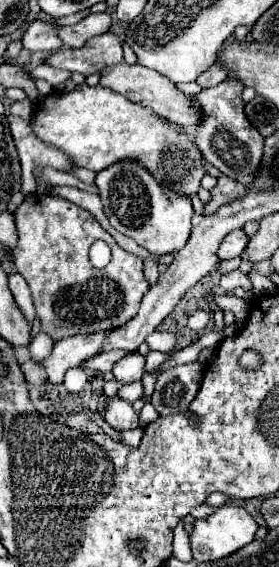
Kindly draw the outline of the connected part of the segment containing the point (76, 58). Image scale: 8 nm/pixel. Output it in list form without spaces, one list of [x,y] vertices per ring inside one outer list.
[[[113,33],[89,39],[81,49],[59,49],[47,59],[51,67],[77,71],[85,77],[117,63],[123,63],[123,41]]]

